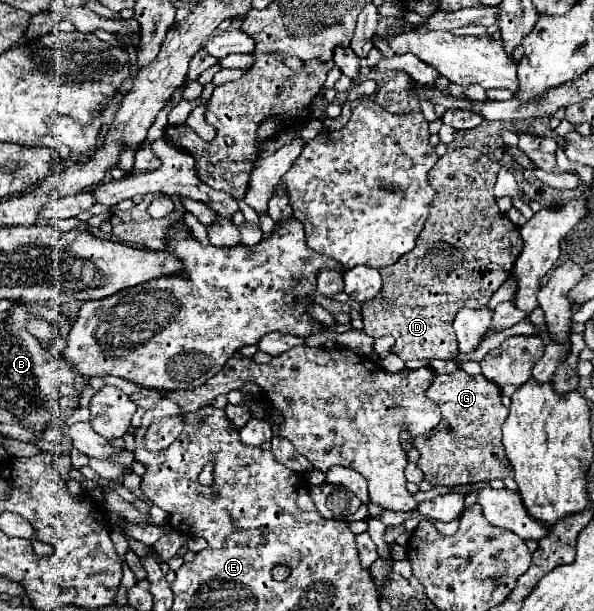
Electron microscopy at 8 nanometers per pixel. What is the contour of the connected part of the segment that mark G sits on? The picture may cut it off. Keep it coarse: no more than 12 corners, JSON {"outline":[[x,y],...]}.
{"outline":[[464,370],[436,376],[442,420],[418,436],[434,486],[492,478],[516,490],[504,456],[500,388]]}

